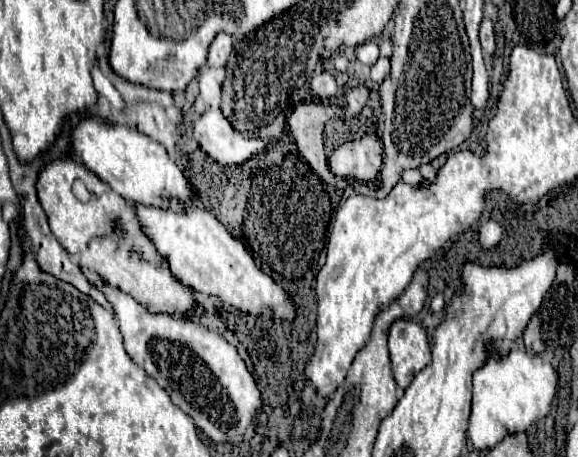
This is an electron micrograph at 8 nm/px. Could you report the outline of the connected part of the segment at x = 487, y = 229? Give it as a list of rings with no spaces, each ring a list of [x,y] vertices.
[[[489,221],[489,223],[483,223],[479,227],[479,241],[481,241],[481,247],[488,250],[495,247],[501,240],[503,234],[503,228],[496,221]]]

